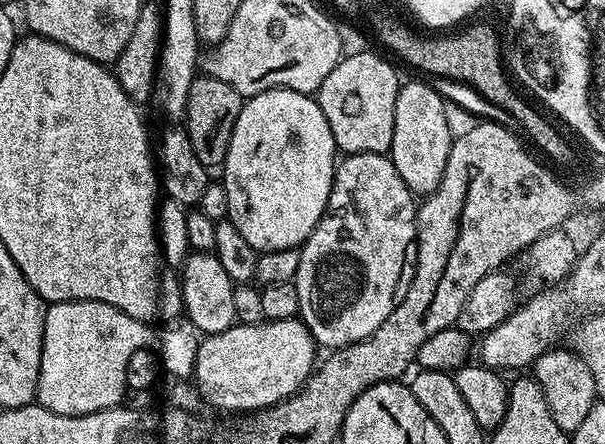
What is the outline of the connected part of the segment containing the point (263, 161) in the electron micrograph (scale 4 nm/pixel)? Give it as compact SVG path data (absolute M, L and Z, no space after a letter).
M265 90L253 94L243 101L240 116L236 116L228 156L220 167L220 181L224 192L228 192L226 218L236 224L240 236L259 252L301 247L326 210L336 169L334 154L332 128L328 128L324 112L311 95L295 90Z

